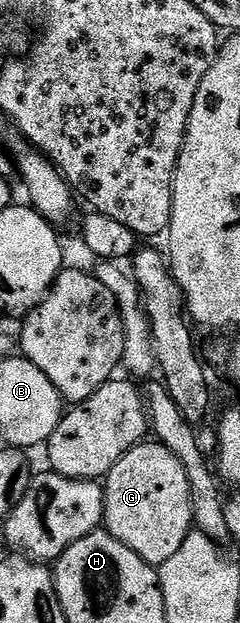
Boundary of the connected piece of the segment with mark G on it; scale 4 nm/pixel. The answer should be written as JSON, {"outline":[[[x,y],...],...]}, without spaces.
{"outline":[[[156,440],[133,446],[104,479],[106,491],[105,529],[120,544],[132,548],[149,566],[160,567],[180,552],[180,544],[194,526],[194,501],[188,476],[180,460]]]}

